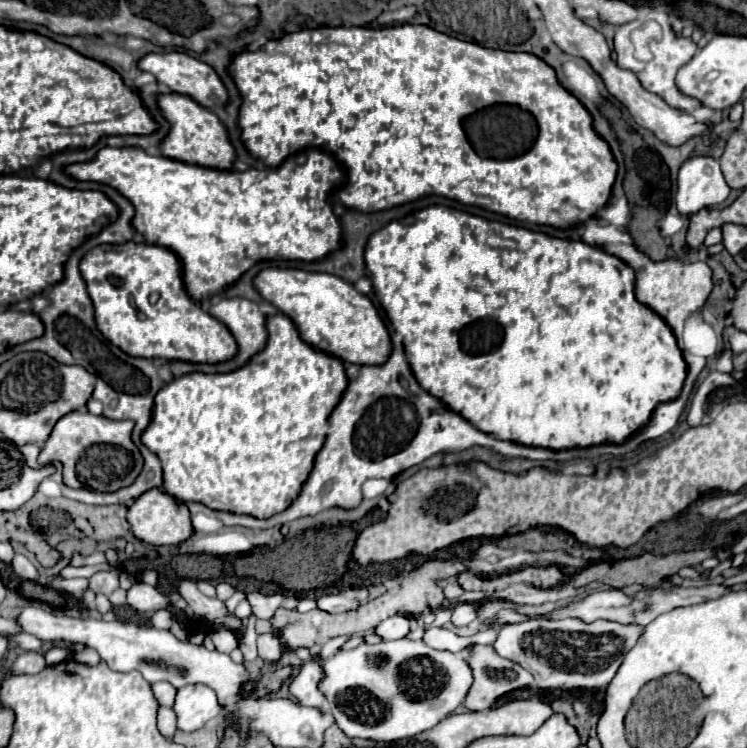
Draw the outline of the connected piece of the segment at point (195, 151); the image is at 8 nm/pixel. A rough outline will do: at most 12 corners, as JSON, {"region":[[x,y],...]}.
{"region":[[159,94],[167,158],[231,170],[235,148],[217,114]]}

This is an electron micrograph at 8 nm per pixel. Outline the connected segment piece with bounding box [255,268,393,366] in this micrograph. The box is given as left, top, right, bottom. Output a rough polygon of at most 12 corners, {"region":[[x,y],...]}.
{"region":[[269,268],[267,302],[315,350],[379,366],[393,350],[375,304],[339,276]]}

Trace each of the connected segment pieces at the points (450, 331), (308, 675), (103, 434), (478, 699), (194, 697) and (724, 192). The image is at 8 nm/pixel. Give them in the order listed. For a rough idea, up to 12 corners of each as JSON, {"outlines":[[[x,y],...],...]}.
{"outlines":[[[445,206],[365,264],[425,392],[627,442],[687,362],[585,242]],[[307,662],[287,682],[303,706],[323,708],[321,666]],[[81,410],[55,424],[39,464],[69,488],[131,486],[143,456],[133,420]],[[475,644],[469,710],[487,710],[503,694],[533,684],[525,668]],[[191,684],[177,690],[177,730],[193,732],[219,716],[211,688]],[[693,156],[677,178],[685,216],[727,200],[717,158]]]}

